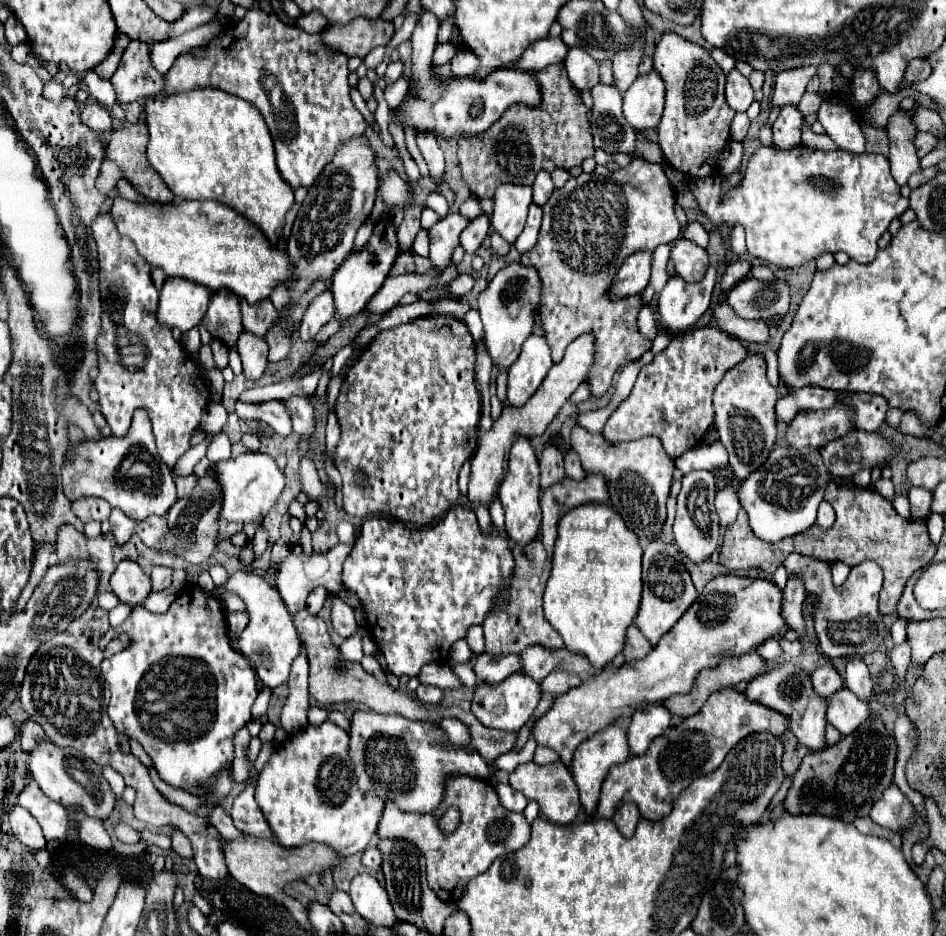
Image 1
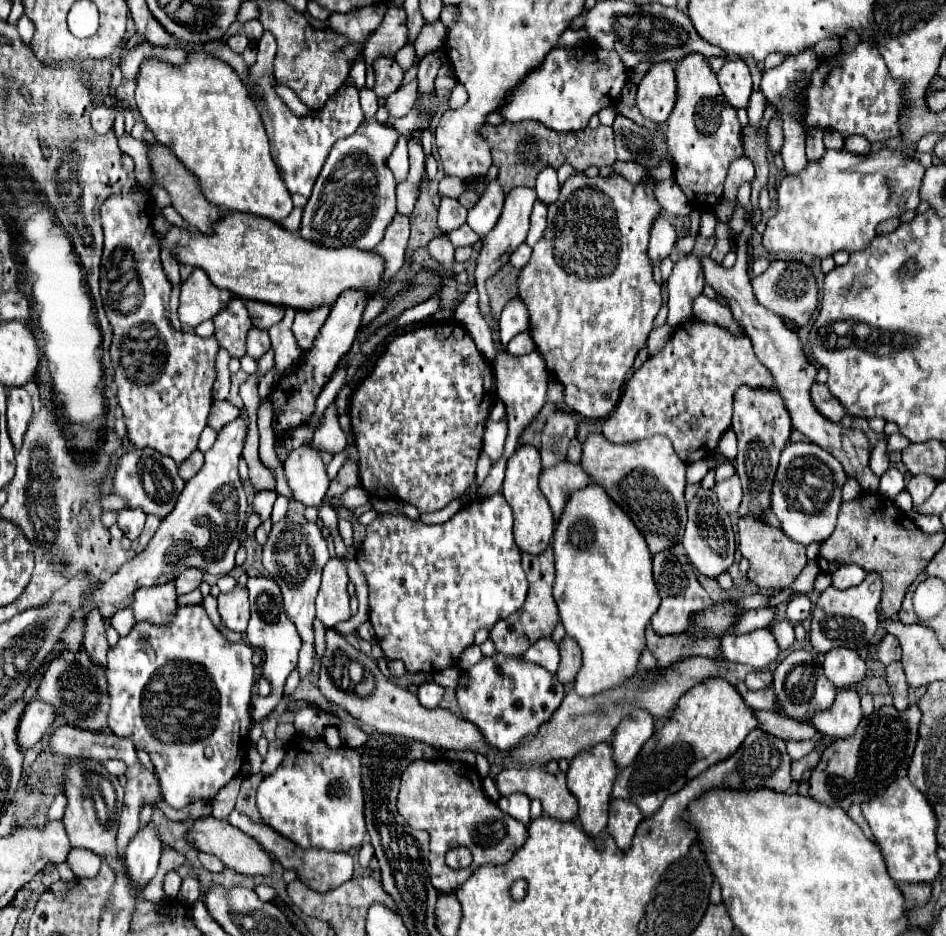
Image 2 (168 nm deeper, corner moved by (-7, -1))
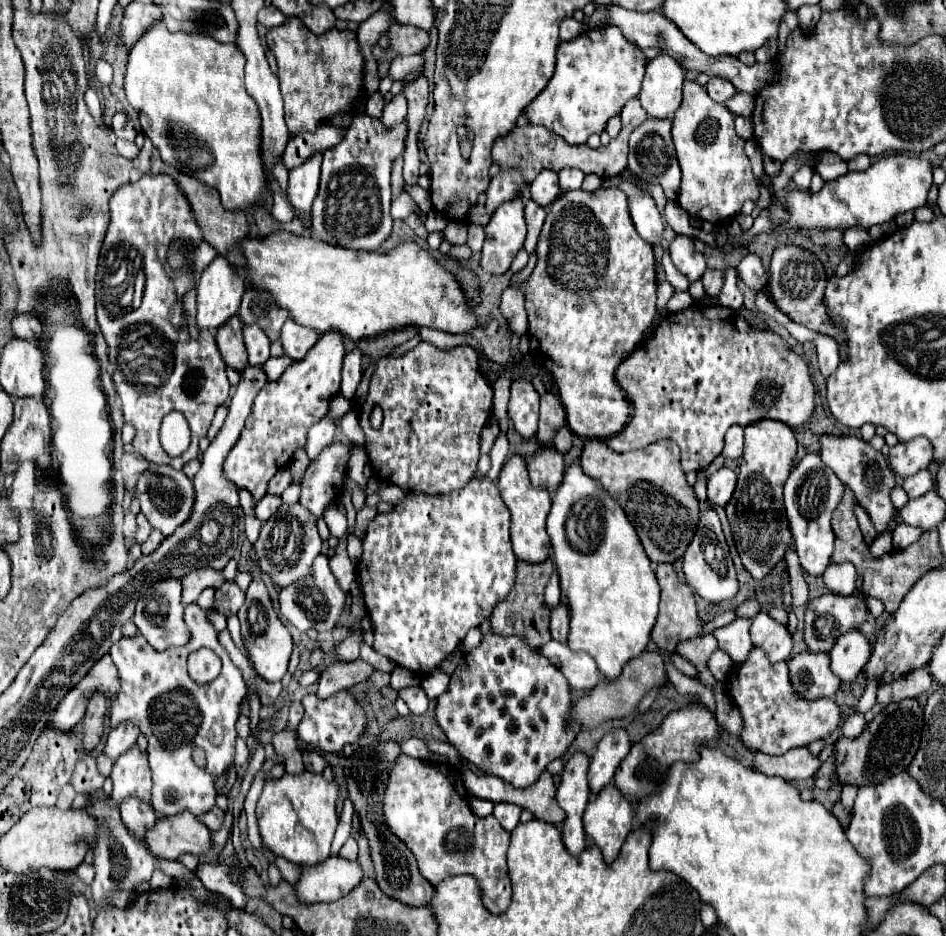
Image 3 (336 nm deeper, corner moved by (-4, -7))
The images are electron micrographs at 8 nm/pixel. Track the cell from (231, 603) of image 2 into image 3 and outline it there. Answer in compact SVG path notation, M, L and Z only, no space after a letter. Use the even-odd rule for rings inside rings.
M223 582L221 588L215 590L215 608L223 616L233 616L245 602L245 592L239 590L235 582Z

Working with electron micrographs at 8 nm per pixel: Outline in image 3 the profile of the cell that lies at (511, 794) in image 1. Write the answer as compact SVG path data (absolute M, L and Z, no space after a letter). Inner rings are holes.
M495 804L493 816L499 820L499 824L505 830L513 830L519 824L521 808L517 808L517 804Z

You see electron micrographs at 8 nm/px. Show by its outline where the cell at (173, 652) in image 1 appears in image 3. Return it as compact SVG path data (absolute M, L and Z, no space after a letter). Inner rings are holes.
M191 604L183 616L189 628L189 642L185 646L171 646L163 652L155 650L141 634L121 638L109 650L119 672L119 692L109 698L109 726L131 722L137 724L141 734L147 736L149 768L153 772L151 806L159 816L175 816L177 812L191 812L201 818L215 806L215 782L233 766L235 760L235 722L239 706L247 694L241 670L231 662L223 646L217 642L217 632L207 622L205 612ZM199 648L211 648L223 662L221 674L207 682L197 684L187 674L187 656ZM203 748L207 756L205 768L193 762L193 750Z

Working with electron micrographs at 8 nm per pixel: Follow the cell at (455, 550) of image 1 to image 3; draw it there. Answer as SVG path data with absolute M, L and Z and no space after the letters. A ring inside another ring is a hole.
M475 476L461 492L451 492L449 496L407 494L403 504L371 520L363 538L363 556L355 568L373 626L375 652L419 676L431 674L455 652L467 632L489 620L493 608L509 596L515 584L515 568L517 558L509 540L509 510L495 482Z

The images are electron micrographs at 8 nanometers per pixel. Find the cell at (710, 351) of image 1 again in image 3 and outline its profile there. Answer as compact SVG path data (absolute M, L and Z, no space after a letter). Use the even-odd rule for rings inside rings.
M723 306L687 308L661 318L661 324L643 340L643 344L617 368L617 382L627 394L631 418L625 428L607 438L607 446L615 452L645 448L659 440L673 440L681 448L683 472L705 470L723 450L723 436L733 426L745 426L753 420L773 418L791 428L803 426L815 412L815 386L809 376L805 360L791 352L781 356L777 344L789 346L773 330L759 330L749 326L737 310Z

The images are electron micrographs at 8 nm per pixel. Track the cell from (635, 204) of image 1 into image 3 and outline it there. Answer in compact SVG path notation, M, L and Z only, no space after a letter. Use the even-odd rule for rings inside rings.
M579 188L561 194L551 204L543 224L537 264L529 278L519 284L519 290L525 294L525 310L529 314L527 336L531 354L555 378L569 428L583 438L609 438L617 434L629 420L629 402L615 380L615 370L641 344L657 314L654 251L635 230L627 194L619 188L599 188L595 192Z

